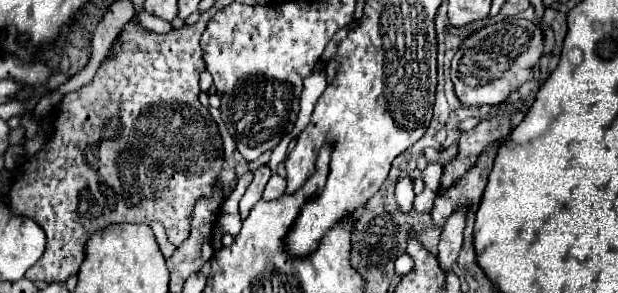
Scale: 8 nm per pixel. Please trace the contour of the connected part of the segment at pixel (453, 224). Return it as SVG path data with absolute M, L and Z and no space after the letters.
M458 208L458 212L450 214L450 220L446 220L446 224L442 226L440 246L438 246L438 260L440 260L440 266L446 268L446 270L452 268L454 260L460 254L464 226L466 226L466 212L462 212L462 208Z

